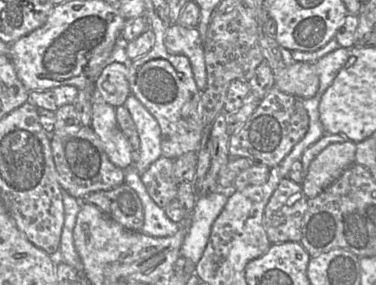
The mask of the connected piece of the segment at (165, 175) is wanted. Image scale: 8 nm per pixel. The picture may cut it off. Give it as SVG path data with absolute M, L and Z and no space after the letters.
M162 155L141 175L148 194L162 209L177 200L178 185L173 179L174 161Z

